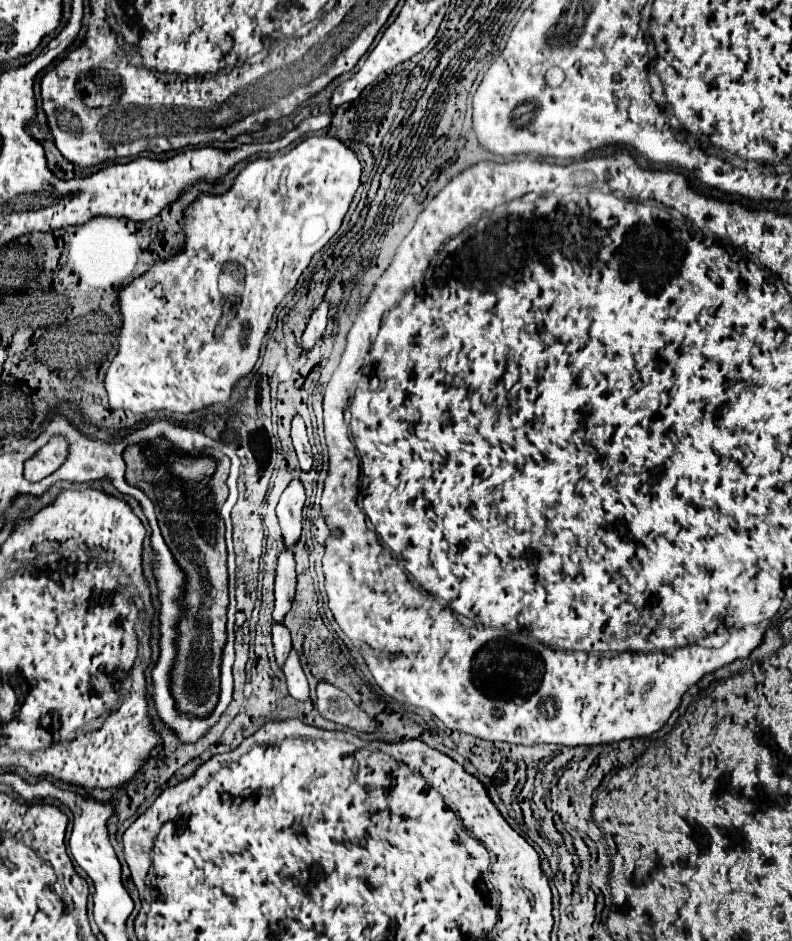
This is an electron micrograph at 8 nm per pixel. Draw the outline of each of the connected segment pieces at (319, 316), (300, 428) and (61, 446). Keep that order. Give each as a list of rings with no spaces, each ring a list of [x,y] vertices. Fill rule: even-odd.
[[[323,298],[321,304],[313,310],[313,314],[307,322],[307,328],[303,332],[303,340],[301,340],[303,350],[311,350],[315,346],[315,340],[323,336],[325,326],[327,326],[327,310],[329,310],[329,300]]]
[[[297,414],[293,418],[291,440],[293,440],[293,446],[295,446],[295,452],[297,452],[297,458],[299,458],[301,468],[303,470],[309,470],[311,468],[311,444],[309,444],[307,428],[305,428],[305,422],[303,422],[301,414]]]
[[[55,436],[49,440],[45,448],[41,448],[27,464],[25,464],[25,478],[31,482],[39,482],[45,476],[49,476],[57,466],[61,466],[61,460],[67,456],[67,444],[65,438]]]

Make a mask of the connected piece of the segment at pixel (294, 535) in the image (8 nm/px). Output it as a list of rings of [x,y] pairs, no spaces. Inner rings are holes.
[[[293,478],[285,492],[281,494],[281,500],[277,504],[277,516],[279,516],[279,524],[281,524],[281,530],[283,530],[283,536],[285,536],[285,546],[291,548],[299,536],[301,536],[301,512],[303,512],[303,506],[305,506],[305,488],[301,484],[299,478]]]

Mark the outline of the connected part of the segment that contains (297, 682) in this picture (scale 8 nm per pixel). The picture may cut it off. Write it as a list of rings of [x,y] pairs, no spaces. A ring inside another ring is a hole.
[[[295,648],[289,652],[287,662],[283,664],[283,672],[287,678],[289,694],[293,694],[297,700],[307,700],[309,686],[307,686],[307,678],[305,678],[305,672],[301,668],[301,660],[299,660],[299,654],[295,652]]]

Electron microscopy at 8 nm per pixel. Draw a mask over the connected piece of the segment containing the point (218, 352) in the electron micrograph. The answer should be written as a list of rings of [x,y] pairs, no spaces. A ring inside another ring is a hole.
[[[311,136],[291,149],[289,154],[281,152],[275,156],[249,162],[235,176],[225,194],[201,194],[193,206],[183,212],[179,222],[185,236],[183,250],[167,262],[153,264],[149,272],[118,291],[117,312],[123,318],[119,350],[105,374],[105,390],[109,394],[111,408],[131,410],[135,414],[157,410],[195,414],[213,404],[229,404],[237,382],[253,370],[275,308],[287,292],[295,288],[313,254],[319,252],[341,228],[353,194],[361,182],[361,162],[357,154],[331,136]],[[225,270],[229,270],[233,280],[231,284],[237,286],[241,300],[235,310],[235,318],[229,322],[223,336],[215,338],[213,330],[227,304],[225,294],[219,290],[219,276]]]

